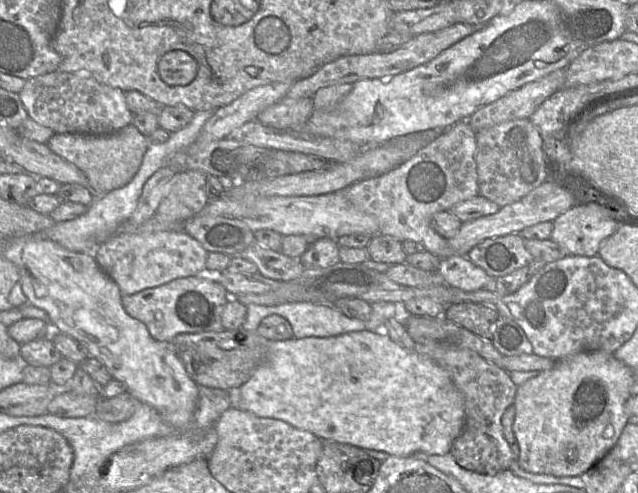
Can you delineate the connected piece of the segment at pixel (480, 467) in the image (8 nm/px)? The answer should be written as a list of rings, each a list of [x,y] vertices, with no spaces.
[[[416,342],[415,348],[417,353],[429,357],[446,370],[464,396],[465,423],[449,451],[455,462],[464,469],[480,474],[495,475],[509,469],[513,456],[503,434],[501,418],[505,410],[514,403],[518,388],[509,372],[469,349],[450,350],[440,345]]]

